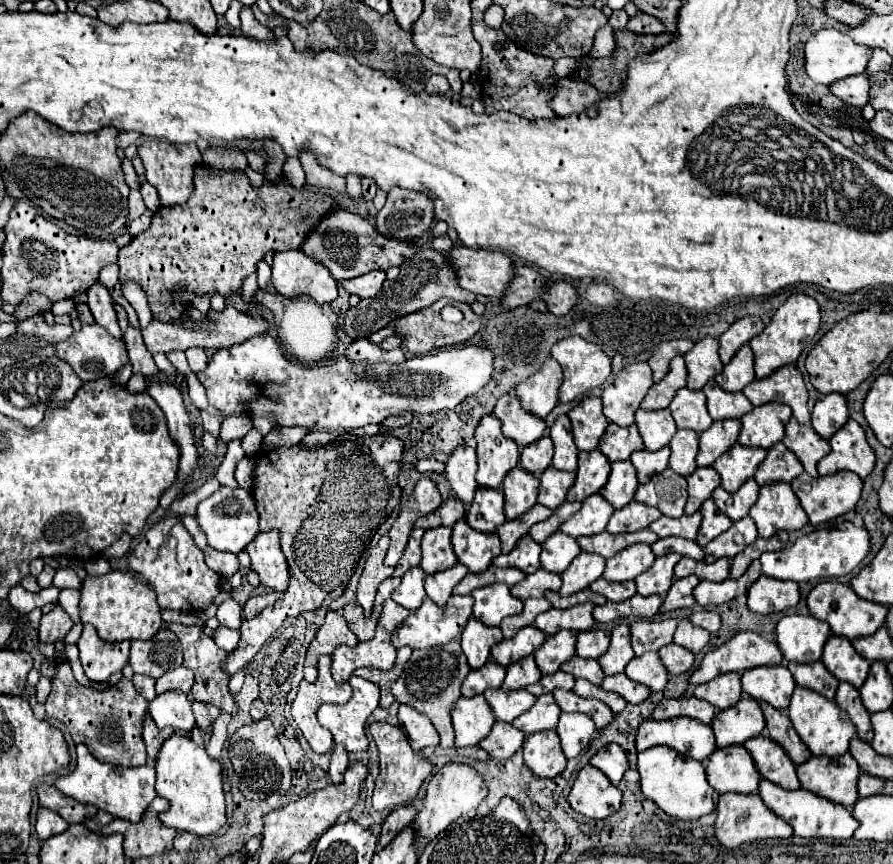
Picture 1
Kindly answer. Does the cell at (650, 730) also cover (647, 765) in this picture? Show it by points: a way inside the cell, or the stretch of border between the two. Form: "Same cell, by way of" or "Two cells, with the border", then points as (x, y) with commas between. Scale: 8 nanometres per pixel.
Two cells, with the border (639, 752), (646, 751), (651, 747), (665, 746), (674, 749), (682, 756), (692, 757), (695, 761), (700, 761), (705, 765)

